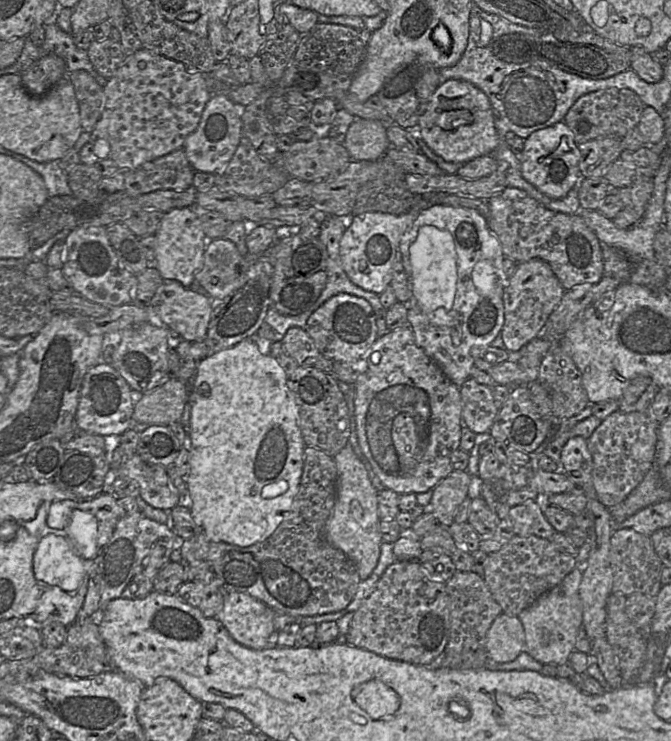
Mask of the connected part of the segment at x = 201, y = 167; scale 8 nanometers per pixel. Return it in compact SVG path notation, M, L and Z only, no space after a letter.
M212 95L207 102L198 127L189 134L183 148L196 172L220 172L233 157L242 138L241 109L227 96Z

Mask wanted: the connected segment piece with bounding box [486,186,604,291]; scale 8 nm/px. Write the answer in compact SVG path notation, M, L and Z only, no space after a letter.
M509 186L487 201L487 225L499 240L504 257L516 263L531 259L545 261L566 291L584 283L596 284L604 276L602 243L578 213L554 212L525 191Z

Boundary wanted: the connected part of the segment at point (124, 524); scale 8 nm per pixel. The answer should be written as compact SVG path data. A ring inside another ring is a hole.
M134 497L119 498L118 503L124 508L125 515L95 560L95 571L101 577L101 611L114 599L138 599L152 592L157 573L170 561L170 555L180 541L169 525L144 516Z

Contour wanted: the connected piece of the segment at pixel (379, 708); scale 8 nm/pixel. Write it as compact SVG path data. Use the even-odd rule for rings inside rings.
M369 680L352 692L354 702L372 719L393 715L400 706L398 694L379 680Z

